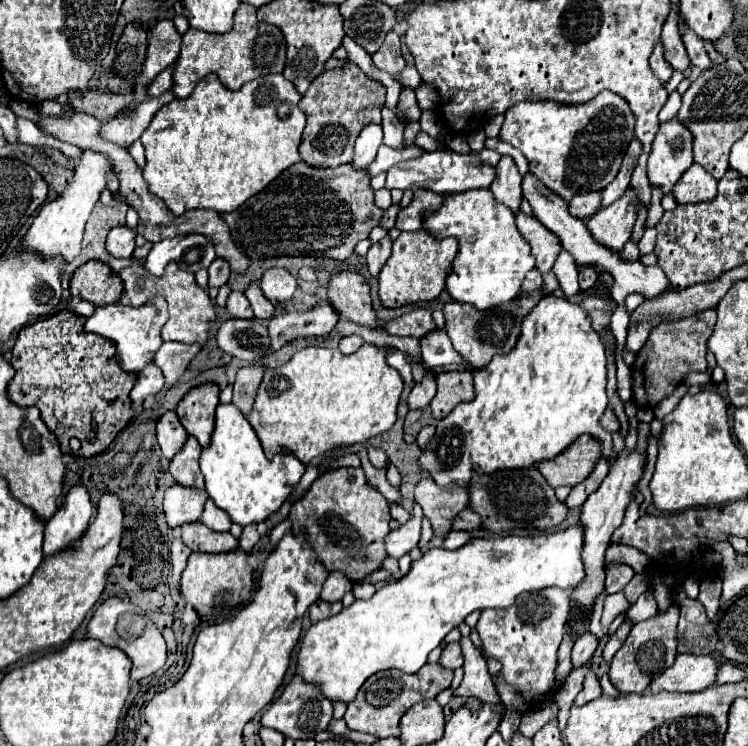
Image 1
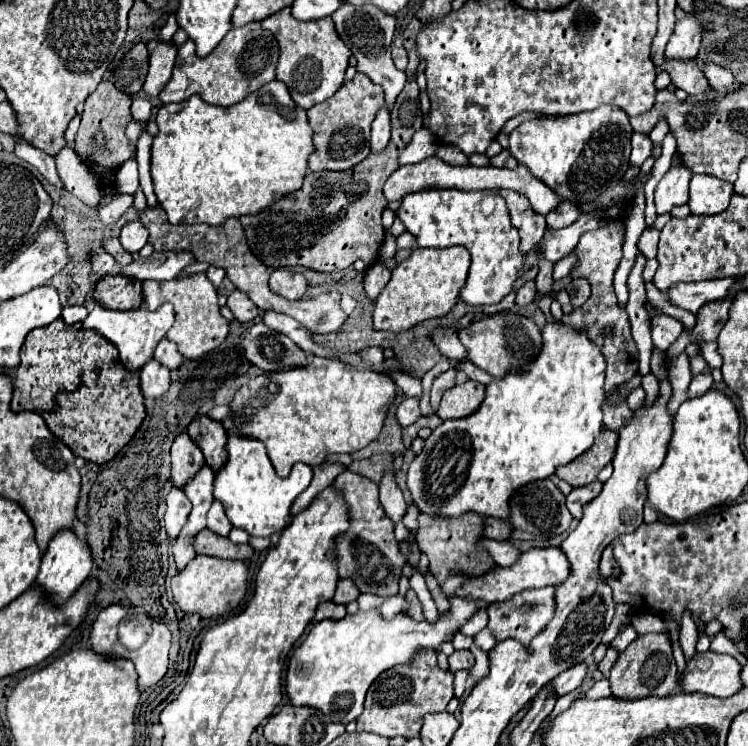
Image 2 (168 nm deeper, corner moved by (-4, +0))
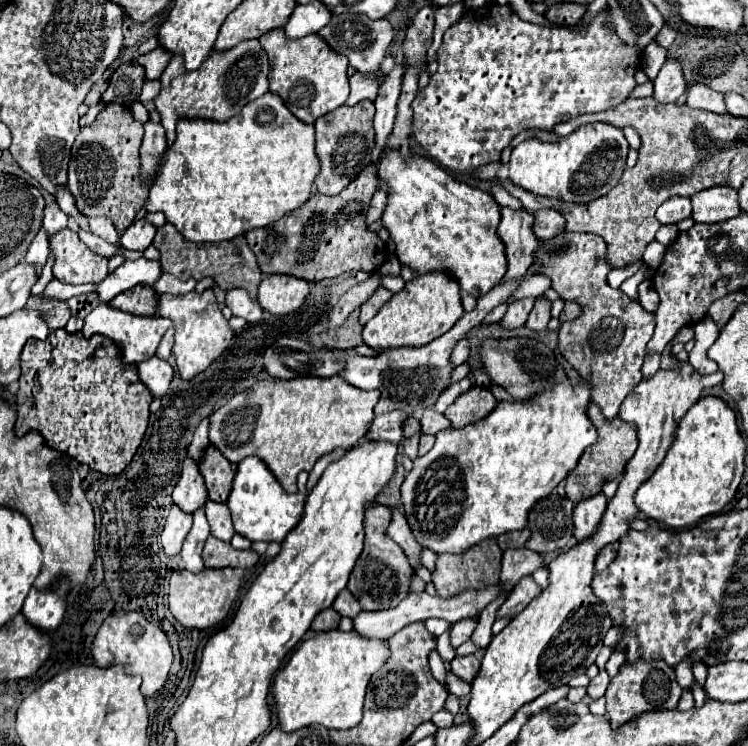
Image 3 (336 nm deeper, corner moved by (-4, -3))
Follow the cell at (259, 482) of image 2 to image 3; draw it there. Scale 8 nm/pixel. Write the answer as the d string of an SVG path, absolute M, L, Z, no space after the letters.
M251 455L251 457L245 457L243 461L239 461L237 475L233 479L231 493L227 499L227 507L233 517L235 533L247 537L249 541L281 543L285 539L285 535L297 525L297 521L303 513L303 505L305 505L305 497L307 497L305 483L307 483L307 473L303 471L297 477L297 491L287 493L285 489L281 489L275 475L269 471L269 467L259 457Z

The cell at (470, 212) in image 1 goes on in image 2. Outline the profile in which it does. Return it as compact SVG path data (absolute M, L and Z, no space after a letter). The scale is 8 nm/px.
M427 188L421 192L411 192L403 196L401 206L397 208L397 218L403 222L405 230L417 238L417 246L451 246L459 244L465 246L471 254L471 268L467 276L467 284L461 290L461 300L469 306L487 306L497 304L511 292L511 284L515 278L519 278L519 262L523 262L525 256L519 254L519 234L515 226L511 224L511 218L507 214L507 206L497 190L481 190L481 192L463 192L455 188Z

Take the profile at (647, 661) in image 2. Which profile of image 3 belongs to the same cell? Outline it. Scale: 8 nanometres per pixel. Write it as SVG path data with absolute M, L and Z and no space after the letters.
M635 661L631 665L621 665L619 673L611 679L605 699L607 699L607 717L613 727L619 727L631 721L635 715L653 709L675 709L681 697L681 687L675 679L675 671L665 661Z

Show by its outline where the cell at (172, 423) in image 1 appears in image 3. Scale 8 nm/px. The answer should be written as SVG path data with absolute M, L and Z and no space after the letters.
M187 455L183 461L181 477L173 489L173 503L179 505L185 513L193 513L207 501L207 489L203 475L197 469L197 463Z

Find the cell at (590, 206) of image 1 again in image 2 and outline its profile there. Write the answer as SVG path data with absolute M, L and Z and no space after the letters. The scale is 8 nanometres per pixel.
M559 202L549 214L547 214L547 228L559 230L565 226L571 226L581 216L581 210L577 204L571 202Z

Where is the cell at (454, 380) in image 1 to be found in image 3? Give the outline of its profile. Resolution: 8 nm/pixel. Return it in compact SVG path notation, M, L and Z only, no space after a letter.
M471 387L447 407L445 417L451 421L455 429L461 429L467 423L475 423L483 419L489 411L493 411L495 403L497 399L485 387Z

